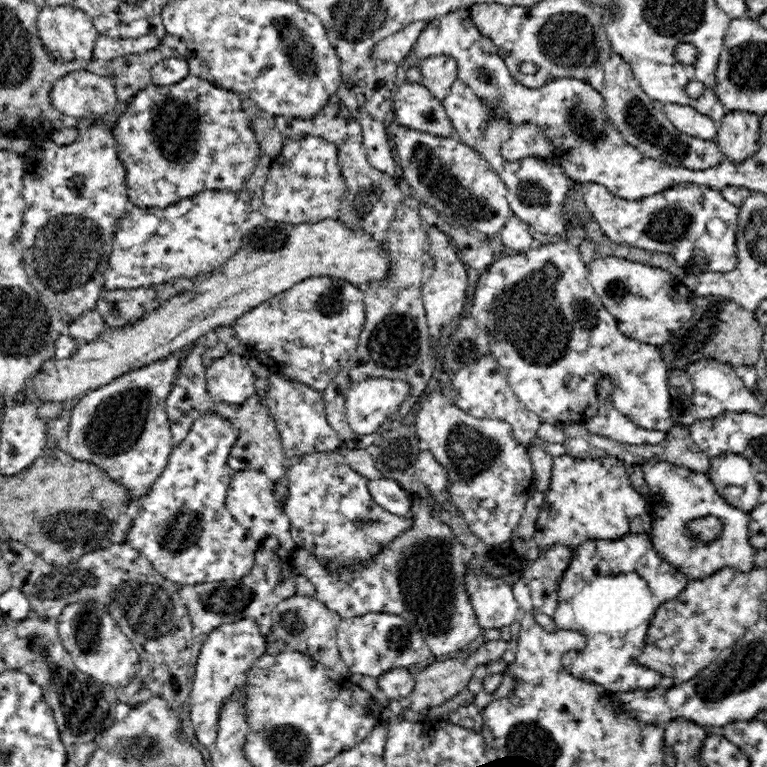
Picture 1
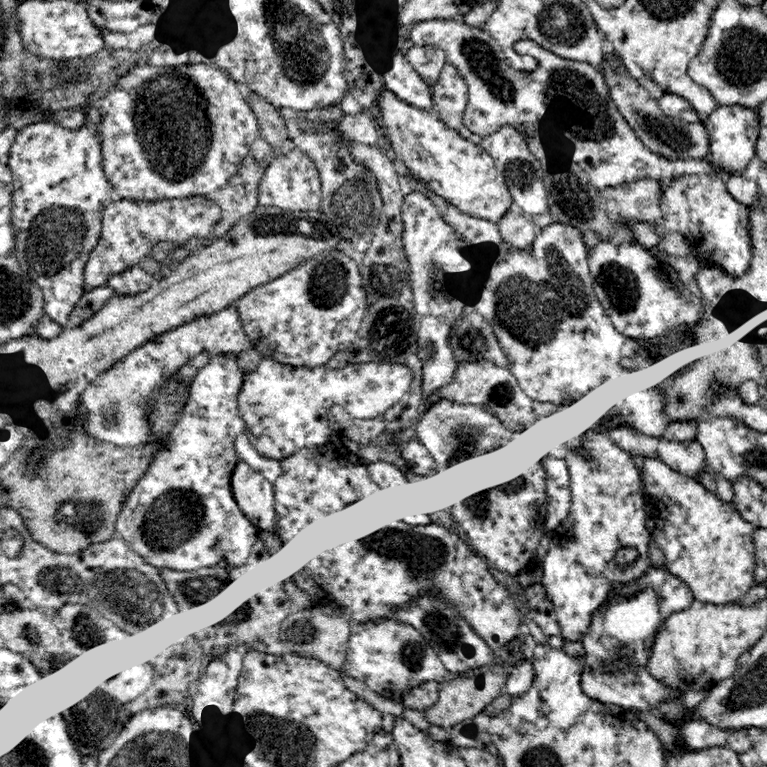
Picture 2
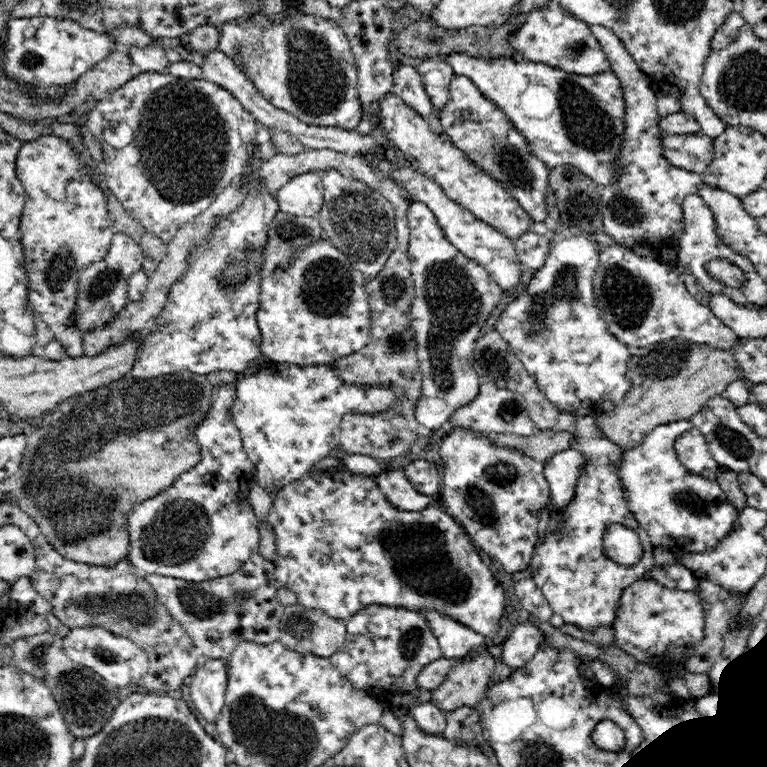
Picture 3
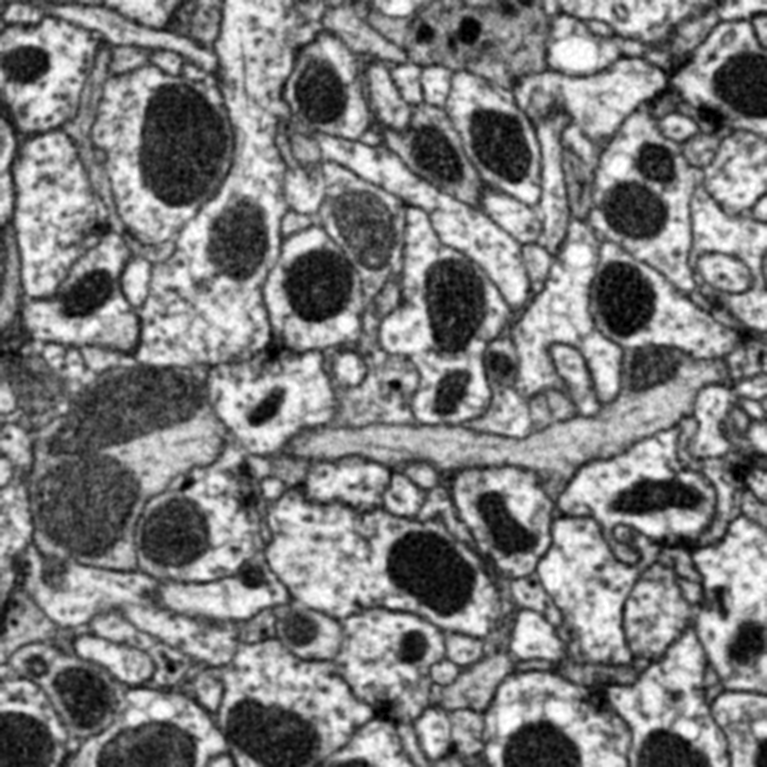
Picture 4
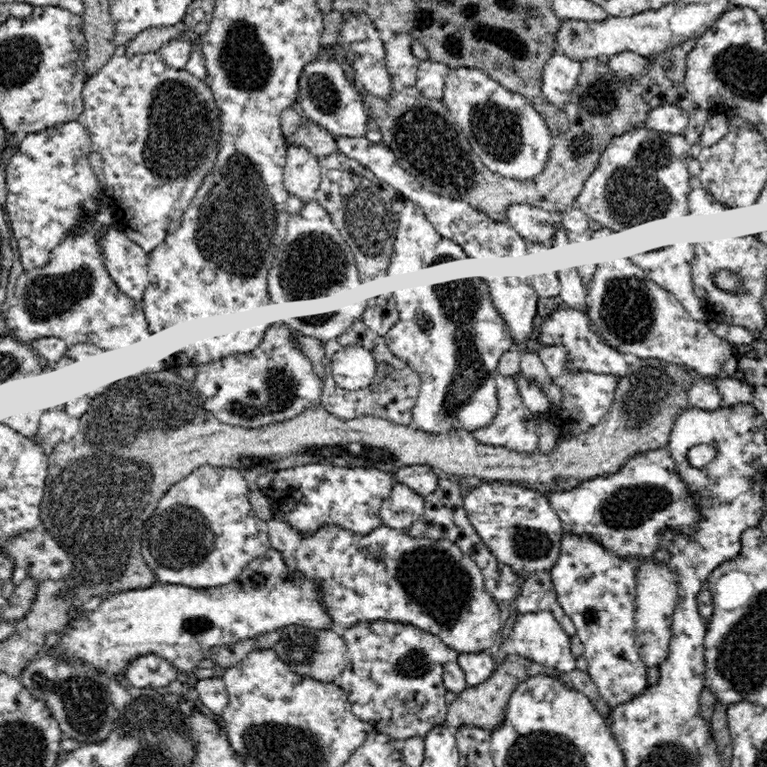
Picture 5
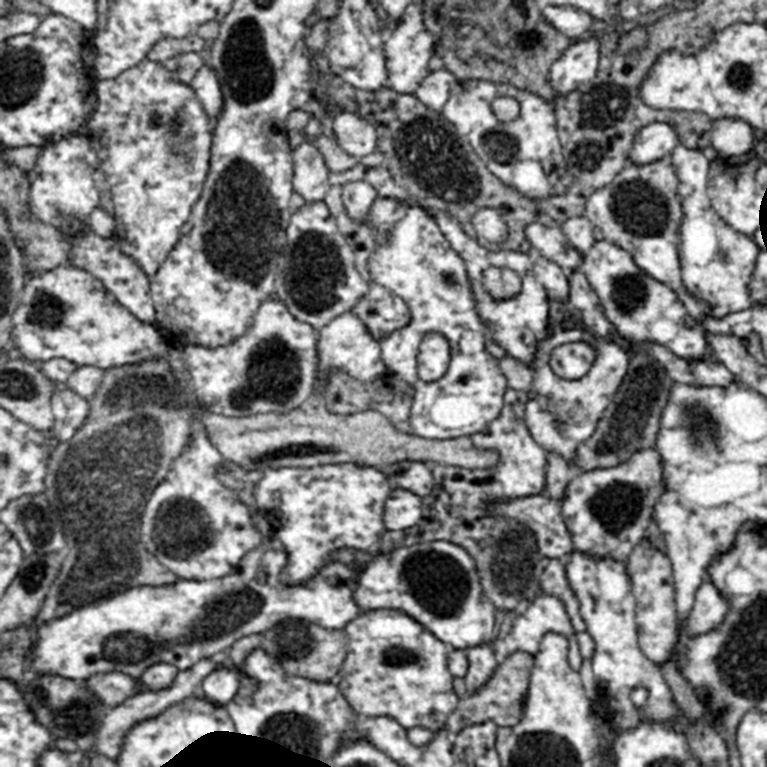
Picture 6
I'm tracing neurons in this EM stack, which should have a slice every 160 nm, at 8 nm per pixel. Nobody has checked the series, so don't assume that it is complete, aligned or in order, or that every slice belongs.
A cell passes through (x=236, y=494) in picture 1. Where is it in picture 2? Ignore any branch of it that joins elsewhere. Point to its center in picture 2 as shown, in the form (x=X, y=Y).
(x=255, y=496)

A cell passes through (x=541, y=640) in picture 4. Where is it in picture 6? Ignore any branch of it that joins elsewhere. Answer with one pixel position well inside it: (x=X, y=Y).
(x=547, y=615)

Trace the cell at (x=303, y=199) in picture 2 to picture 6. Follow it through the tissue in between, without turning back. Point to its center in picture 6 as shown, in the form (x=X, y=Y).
(x=311, y=173)

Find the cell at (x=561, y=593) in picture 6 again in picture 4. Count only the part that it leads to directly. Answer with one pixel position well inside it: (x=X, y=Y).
(x=528, y=592)

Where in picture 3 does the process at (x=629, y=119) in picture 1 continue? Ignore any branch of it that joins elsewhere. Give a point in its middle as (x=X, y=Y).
(x=694, y=153)

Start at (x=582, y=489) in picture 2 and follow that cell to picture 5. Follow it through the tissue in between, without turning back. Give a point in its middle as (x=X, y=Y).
(x=597, y=589)

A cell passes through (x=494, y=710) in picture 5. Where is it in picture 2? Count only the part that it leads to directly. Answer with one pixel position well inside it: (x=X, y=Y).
(x=461, y=699)

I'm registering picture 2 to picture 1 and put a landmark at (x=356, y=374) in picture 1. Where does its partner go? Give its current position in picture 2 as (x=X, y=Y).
(x=350, y=363)

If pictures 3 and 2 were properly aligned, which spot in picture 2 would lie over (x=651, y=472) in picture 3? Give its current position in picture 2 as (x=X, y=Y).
(x=659, y=486)

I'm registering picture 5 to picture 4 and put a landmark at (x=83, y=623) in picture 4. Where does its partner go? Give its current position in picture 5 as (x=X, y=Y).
(x=84, y=625)

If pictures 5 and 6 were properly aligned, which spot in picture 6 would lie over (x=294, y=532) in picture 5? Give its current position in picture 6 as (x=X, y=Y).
(x=293, y=528)

